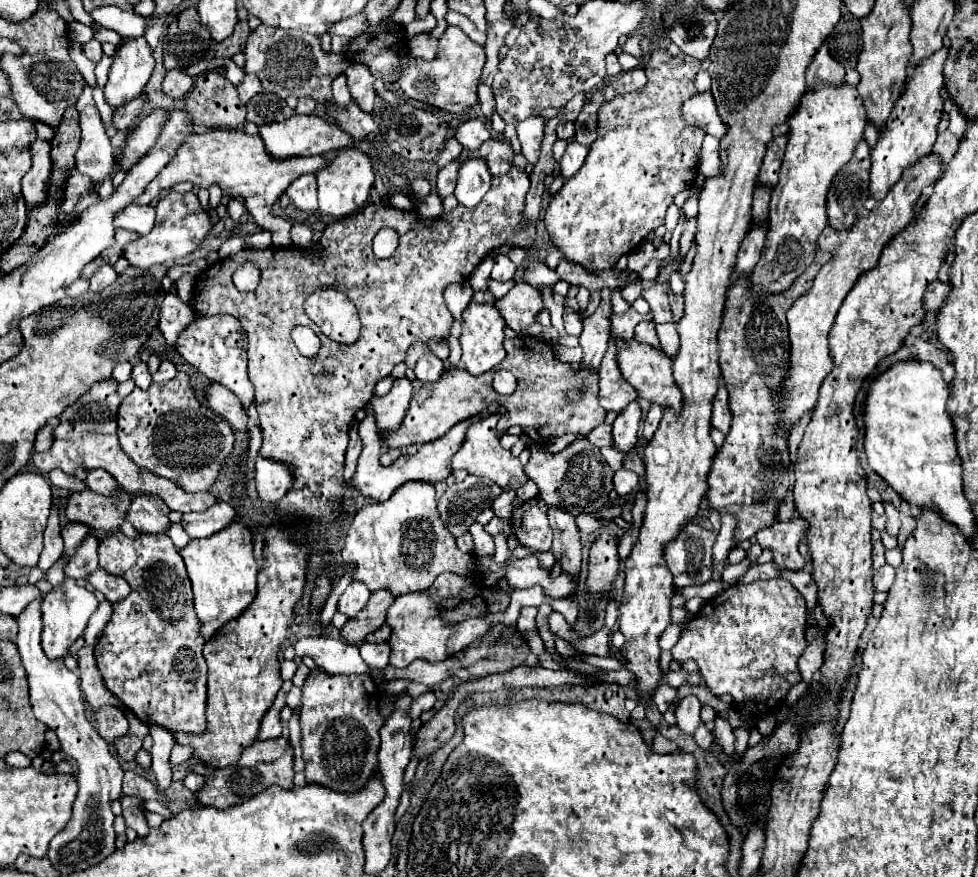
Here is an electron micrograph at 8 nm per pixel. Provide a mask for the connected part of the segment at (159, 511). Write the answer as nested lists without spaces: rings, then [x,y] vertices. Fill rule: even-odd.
[[[130,493],[130,509],[126,513],[126,521],[130,521],[142,533],[156,533],[164,535],[170,521],[170,509],[160,501],[160,497],[144,495],[144,493]]]

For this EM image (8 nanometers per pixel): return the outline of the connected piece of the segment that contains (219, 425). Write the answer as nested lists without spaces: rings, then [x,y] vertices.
[[[182,371],[164,385],[152,383],[148,389],[136,387],[122,401],[120,411],[118,411],[118,439],[120,439],[124,453],[130,459],[134,459],[136,465],[156,473],[158,477],[174,481],[178,487],[182,487],[188,493],[208,491],[212,487],[212,483],[216,481],[218,471],[224,465],[224,459],[230,455],[230,451],[234,447],[234,433],[228,427],[228,423],[196,399],[194,387],[192,387],[188,375]]]

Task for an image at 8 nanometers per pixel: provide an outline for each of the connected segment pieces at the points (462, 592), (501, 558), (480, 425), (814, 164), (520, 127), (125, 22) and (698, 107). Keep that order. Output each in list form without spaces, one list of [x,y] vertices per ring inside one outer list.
[[[444,573],[440,575],[432,589],[426,593],[408,593],[400,595],[394,599],[394,603],[386,611],[386,623],[392,627],[392,635],[388,639],[392,653],[390,653],[390,665],[392,667],[408,667],[416,659],[426,659],[426,661],[442,661],[448,657],[446,653],[446,641],[452,633],[452,623],[446,623],[440,619],[438,603],[450,597],[460,597],[460,599],[472,599],[478,593],[480,581],[472,581],[466,577],[458,577],[454,573]]]
[[[497,535],[496,537],[494,537],[494,543],[495,543],[495,554],[493,557],[493,562],[490,566],[491,572],[495,572],[498,569],[500,569],[511,554],[511,551],[507,546],[506,536]]]
[[[490,415],[482,421],[474,421],[468,427],[464,443],[460,445],[458,453],[454,453],[454,457],[452,457],[452,469],[466,469],[470,475],[492,479],[498,487],[502,487],[506,491],[508,489],[516,491],[518,487],[522,487],[528,481],[528,475],[524,473],[524,467],[522,467],[520,459],[516,459],[510,451],[506,451],[500,445],[496,423],[498,423],[498,415]]]
[[[840,83],[840,85],[816,85],[816,89],[808,89],[802,99],[798,109],[790,115],[788,119],[788,145],[786,153],[782,159],[782,169],[780,169],[780,181],[772,191],[770,199],[770,227],[768,227],[768,237],[766,237],[766,247],[762,251],[762,257],[752,271],[752,289],[754,291],[768,291],[768,293],[782,293],[786,291],[798,275],[806,271],[806,267],[814,261],[814,253],[818,249],[818,235],[826,227],[826,193],[828,187],[834,179],[834,175],[850,161],[856,143],[864,135],[866,127],[866,113],[864,105],[860,101],[860,95],[856,93],[856,85]]]
[[[532,115],[526,121],[520,121],[516,125],[522,155],[526,157],[526,161],[530,165],[536,165],[536,161],[540,157],[540,143],[542,143],[542,137],[544,137],[544,125],[546,123],[542,121],[540,115]]]
[[[100,7],[94,9],[90,15],[96,23],[116,31],[124,39],[136,39],[144,35],[148,25],[146,17],[138,17],[134,11],[122,11],[118,7]]]
[[[710,91],[696,93],[688,101],[684,101],[682,117],[688,127],[698,127],[716,139],[722,139],[726,133],[726,125],[722,123],[720,115],[716,111],[716,103],[714,103]]]

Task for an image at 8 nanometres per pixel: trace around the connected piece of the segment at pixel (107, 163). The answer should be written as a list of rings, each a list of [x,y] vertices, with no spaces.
[[[90,85],[84,87],[76,107],[80,111],[80,129],[82,129],[80,149],[76,151],[76,159],[82,159],[80,171],[90,179],[98,181],[100,197],[108,199],[113,193],[110,169],[114,166],[114,148],[110,145],[110,139],[102,127],[102,119],[94,103]]]

